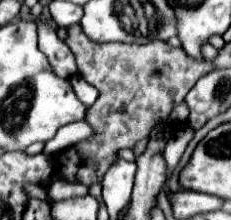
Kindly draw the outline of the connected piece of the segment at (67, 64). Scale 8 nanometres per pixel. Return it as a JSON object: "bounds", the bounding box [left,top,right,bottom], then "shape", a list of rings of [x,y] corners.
{"bounds":[37,22,77,78],"shape":[[[41,22],[37,32],[39,32],[39,50],[47,56],[55,76],[59,76],[59,78],[75,76],[77,74],[77,64],[75,64],[73,52],[67,48],[65,42],[61,42],[57,38],[55,28]]]}

